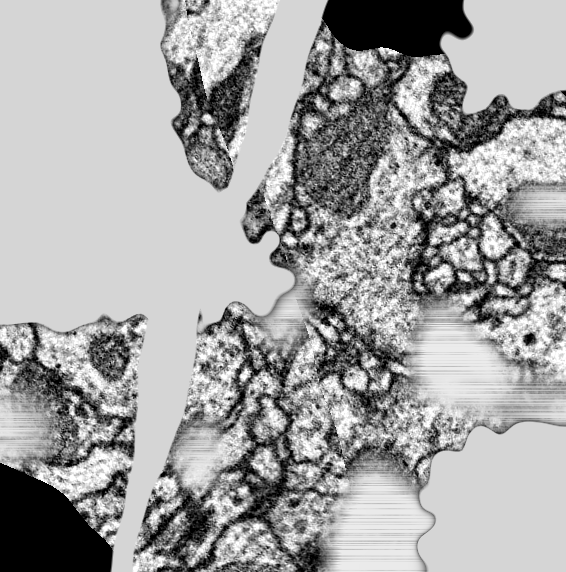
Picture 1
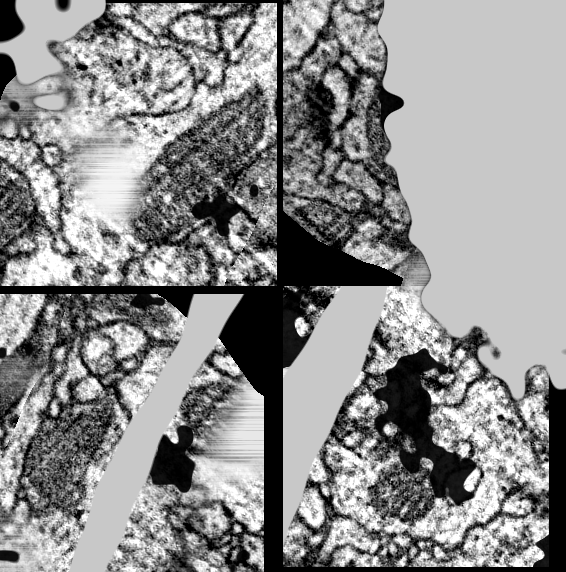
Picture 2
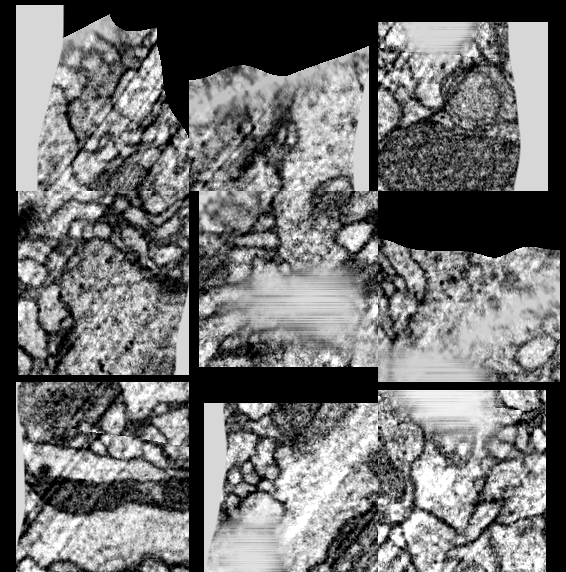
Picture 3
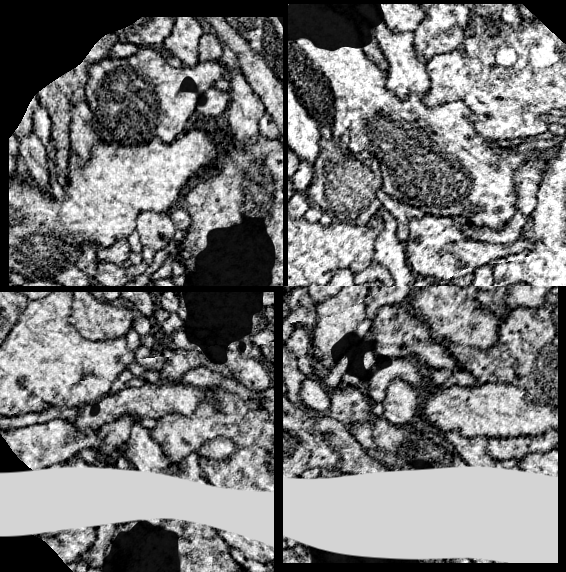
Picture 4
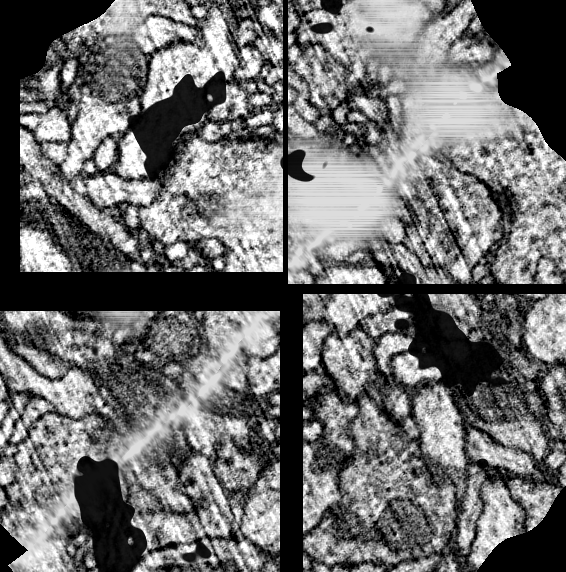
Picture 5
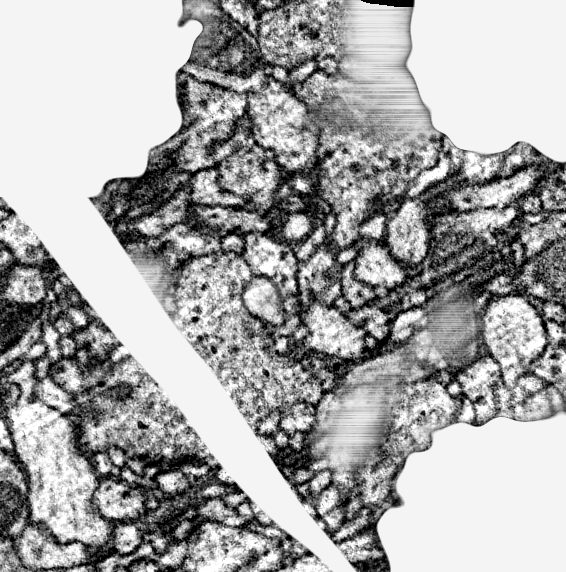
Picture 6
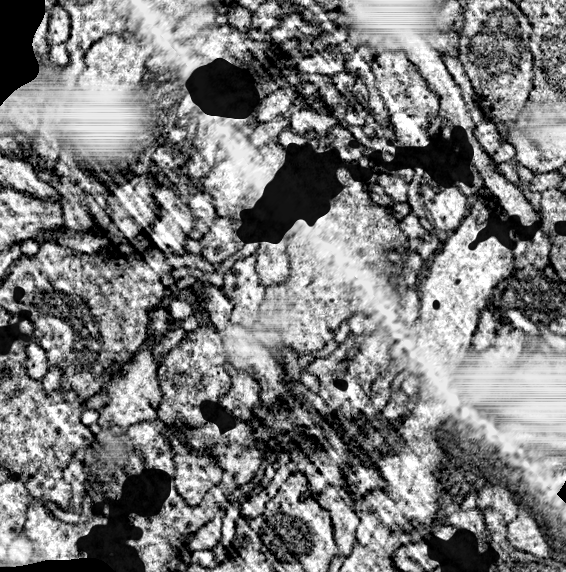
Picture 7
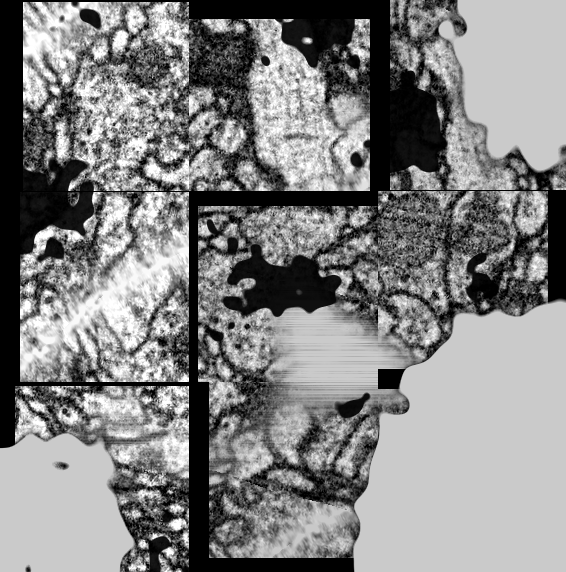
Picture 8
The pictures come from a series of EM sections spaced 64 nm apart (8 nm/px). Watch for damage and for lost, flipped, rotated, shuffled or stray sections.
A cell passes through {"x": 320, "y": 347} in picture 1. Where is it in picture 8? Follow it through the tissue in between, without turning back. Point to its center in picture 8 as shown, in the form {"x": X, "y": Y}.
{"x": 217, "y": 393}

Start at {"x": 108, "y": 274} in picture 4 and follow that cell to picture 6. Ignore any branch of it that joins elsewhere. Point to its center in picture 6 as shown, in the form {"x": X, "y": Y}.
{"x": 143, "y": 571}

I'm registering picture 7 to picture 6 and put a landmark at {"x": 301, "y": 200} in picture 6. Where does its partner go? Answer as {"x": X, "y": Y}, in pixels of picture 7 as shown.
{"x": 179, "y": 314}

